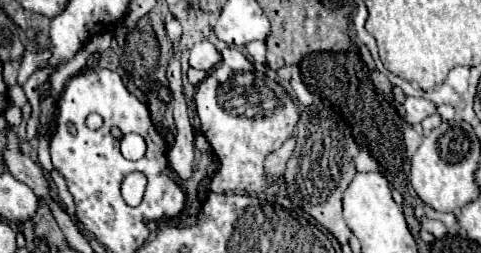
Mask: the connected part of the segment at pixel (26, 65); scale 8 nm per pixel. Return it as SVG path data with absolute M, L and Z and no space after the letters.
M25 52L25 58L21 62L21 68L19 68L19 76L17 76L17 84L23 86L27 82L27 78L39 70L39 68L45 68L47 66L47 60L49 60L49 52L45 54L37 54L37 52Z

